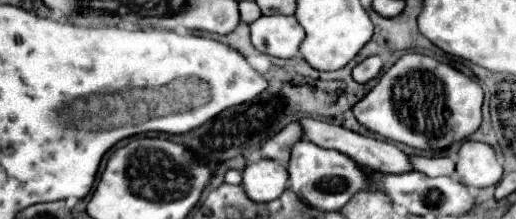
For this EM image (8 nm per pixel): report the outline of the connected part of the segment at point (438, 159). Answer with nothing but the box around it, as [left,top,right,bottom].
[409,156,455,178]

